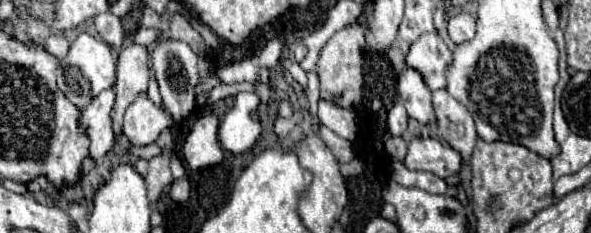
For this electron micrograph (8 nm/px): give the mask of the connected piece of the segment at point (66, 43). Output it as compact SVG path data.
M52 34L46 42L44 42L44 48L54 54L56 58L64 58L68 54L68 48L70 48L70 40L68 36L64 34Z

